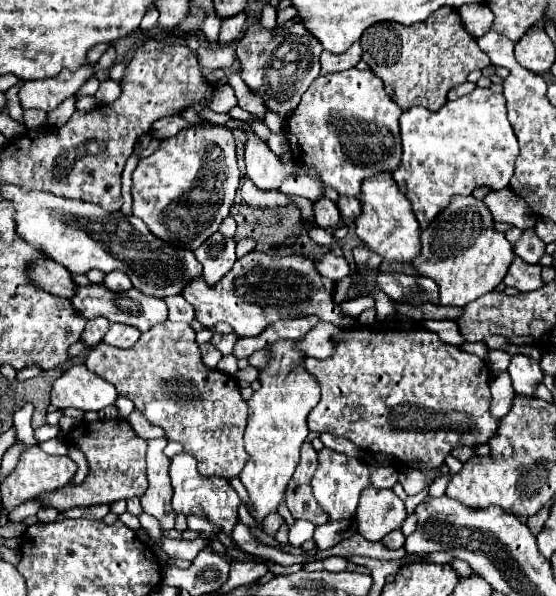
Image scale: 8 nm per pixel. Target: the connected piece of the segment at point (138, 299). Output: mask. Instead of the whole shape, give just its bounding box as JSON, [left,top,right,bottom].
[69,285,167,331]

